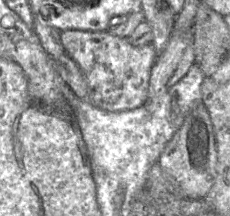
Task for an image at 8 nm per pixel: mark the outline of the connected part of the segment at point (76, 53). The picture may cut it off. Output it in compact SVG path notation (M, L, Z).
M69 29L60 32L69 57L83 72L89 86L89 100L95 107L119 112L142 106L148 96L152 67L158 57L152 44L134 46L127 38L110 32Z

